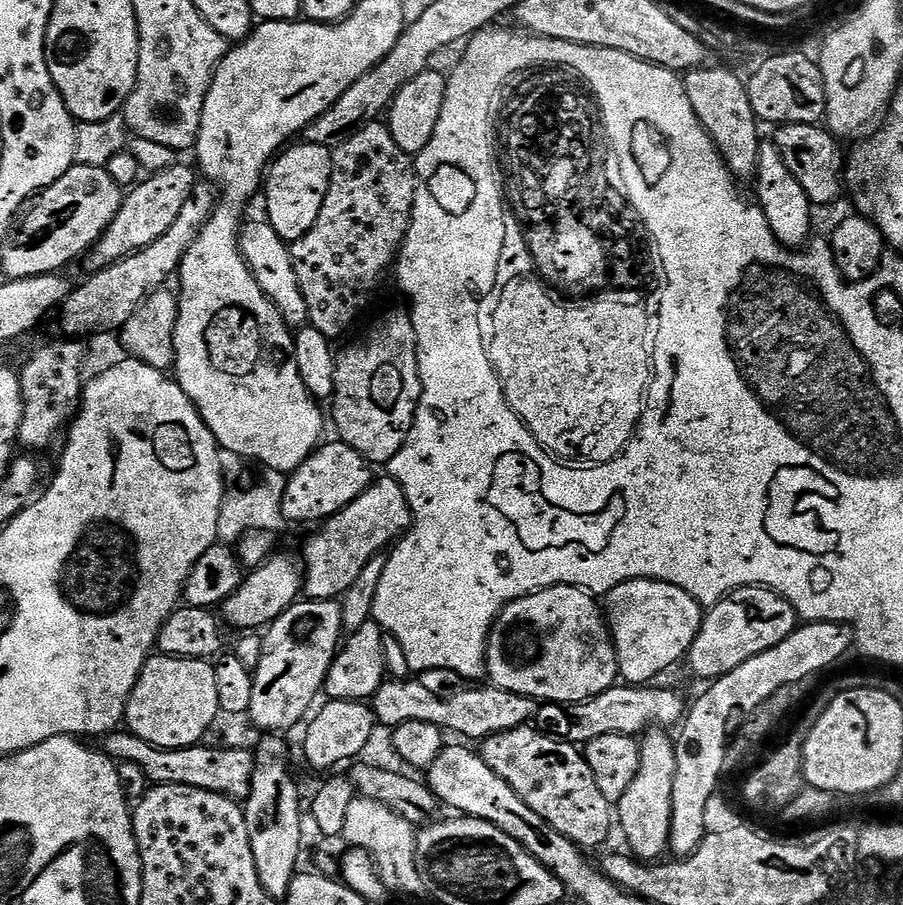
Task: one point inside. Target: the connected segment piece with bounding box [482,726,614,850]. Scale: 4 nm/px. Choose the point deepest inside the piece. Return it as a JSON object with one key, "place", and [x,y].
{"place":[553,778]}

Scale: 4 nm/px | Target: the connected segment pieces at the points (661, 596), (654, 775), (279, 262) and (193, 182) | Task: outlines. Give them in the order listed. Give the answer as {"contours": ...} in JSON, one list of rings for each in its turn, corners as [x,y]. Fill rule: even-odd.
{"contours":[[[[627,580],[606,593],[606,623],[616,645],[619,679],[628,686],[648,686],[655,676],[683,661],[706,615],[686,590],[661,580]]],[[[652,730],[640,740],[640,765],[634,782],[622,794],[618,801],[618,826],[624,830],[624,836],[633,853],[645,862],[656,862],[663,852],[669,851],[668,839],[672,826],[672,799],[674,798],[674,770],[676,769],[676,746],[673,737],[664,730]]],[[[267,219],[252,220],[240,229],[240,252],[244,255],[248,269],[254,274],[258,286],[270,298],[285,324],[293,330],[299,330],[308,324],[306,302],[302,298],[302,286],[298,286],[298,274],[294,274],[294,262],[289,241],[283,240],[268,224]]],[[[177,162],[166,170],[151,173],[121,199],[118,214],[114,214],[114,222],[110,222],[104,235],[87,253],[89,273],[100,272],[106,266],[150,246],[150,242],[158,242],[158,238],[162,238],[162,234],[166,234],[166,230],[178,222],[182,206],[186,206],[186,198],[190,198],[198,183],[197,169],[189,164]]]]}

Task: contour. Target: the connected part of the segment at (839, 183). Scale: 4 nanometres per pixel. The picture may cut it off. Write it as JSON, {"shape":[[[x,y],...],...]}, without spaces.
{"shape":[[[782,124],[775,129],[774,143],[778,150],[782,150],[782,159],[785,160],[786,166],[790,166],[790,174],[798,178],[798,183],[802,190],[812,199],[813,205],[832,204],[840,196],[840,191],[845,191],[844,170],[846,167],[845,149],[840,149],[841,141],[828,131],[827,127],[820,124]]]}

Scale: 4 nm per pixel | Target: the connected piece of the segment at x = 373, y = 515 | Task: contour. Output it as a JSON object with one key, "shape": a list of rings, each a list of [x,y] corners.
{"shape":[[[387,474],[381,476],[381,480],[380,477],[373,479],[371,486],[354,498],[350,506],[323,521],[317,527],[320,529],[305,542],[302,592],[307,599],[335,600],[343,597],[344,592],[354,586],[358,574],[366,570],[366,562],[395,545],[412,527],[412,511],[402,486]]]}

